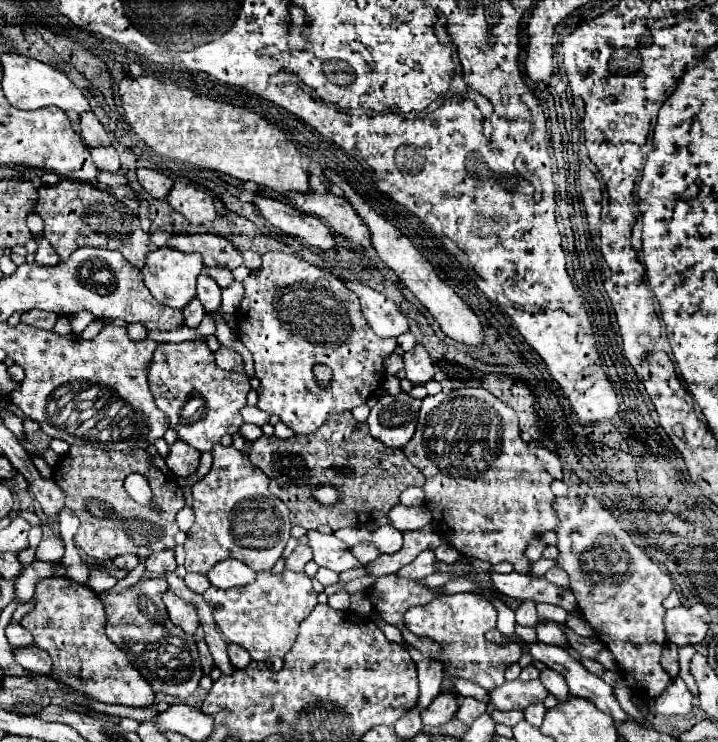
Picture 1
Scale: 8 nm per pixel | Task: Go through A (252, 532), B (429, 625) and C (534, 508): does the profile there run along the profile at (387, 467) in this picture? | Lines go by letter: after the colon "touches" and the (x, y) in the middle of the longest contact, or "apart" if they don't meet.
A: touches (268, 486)
B: apart
C: touches (407, 458)

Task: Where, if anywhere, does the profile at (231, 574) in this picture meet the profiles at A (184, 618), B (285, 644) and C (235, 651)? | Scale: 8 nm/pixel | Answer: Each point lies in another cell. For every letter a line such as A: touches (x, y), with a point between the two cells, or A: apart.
A: apart
B: touches (236, 586)
C: apart

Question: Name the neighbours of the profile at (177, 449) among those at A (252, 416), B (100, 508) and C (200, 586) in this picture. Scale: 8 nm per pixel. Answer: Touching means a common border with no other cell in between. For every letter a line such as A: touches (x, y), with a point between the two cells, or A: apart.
A: apart
B: touches (172, 475)
C: apart

